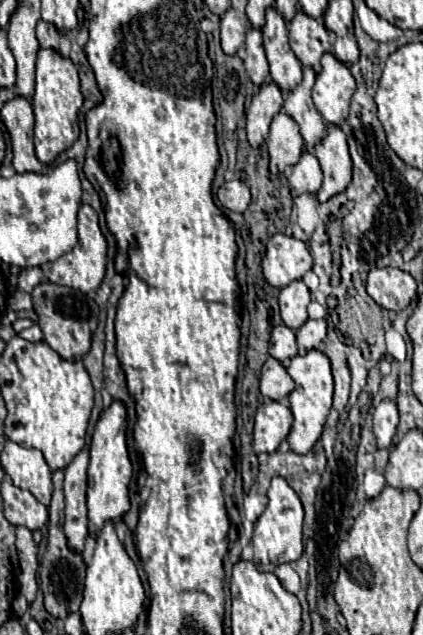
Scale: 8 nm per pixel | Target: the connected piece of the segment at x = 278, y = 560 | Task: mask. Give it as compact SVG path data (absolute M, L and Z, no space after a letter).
M275 477L271 481L267 497L269 497L267 509L255 523L255 535L253 535L251 543L253 543L253 551L255 551L255 559L253 559L255 567L259 571L273 573L279 565L293 563L303 553L303 535L301 535L303 507L301 507L297 493L287 485L287 481L283 477Z

